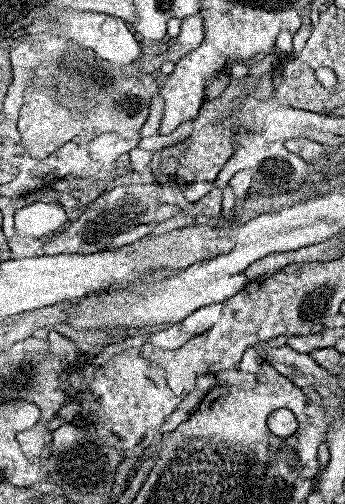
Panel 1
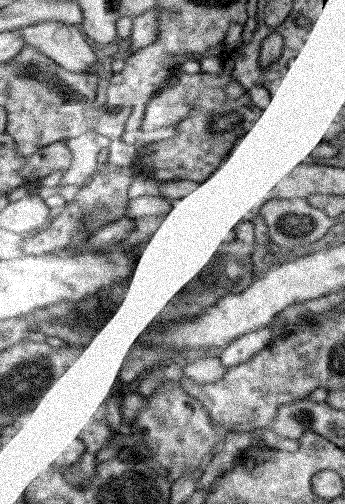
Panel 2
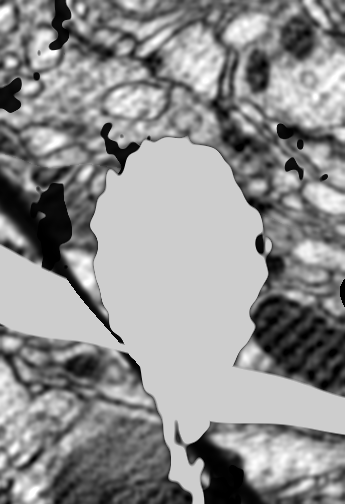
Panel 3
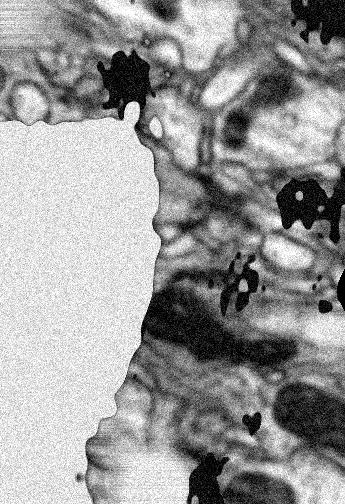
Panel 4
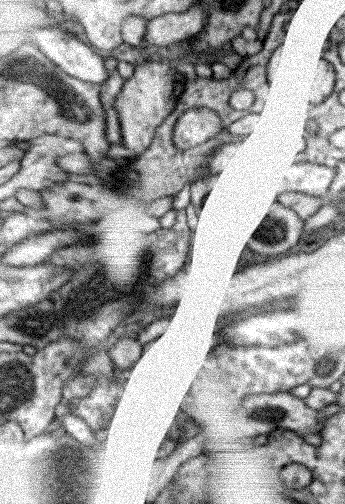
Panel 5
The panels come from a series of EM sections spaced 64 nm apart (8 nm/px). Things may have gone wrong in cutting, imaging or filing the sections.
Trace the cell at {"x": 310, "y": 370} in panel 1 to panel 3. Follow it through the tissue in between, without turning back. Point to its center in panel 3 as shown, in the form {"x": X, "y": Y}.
{"x": 81, "y": 363}

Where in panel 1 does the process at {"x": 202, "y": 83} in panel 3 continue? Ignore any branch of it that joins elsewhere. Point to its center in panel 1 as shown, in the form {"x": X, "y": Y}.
{"x": 243, "y": 9}

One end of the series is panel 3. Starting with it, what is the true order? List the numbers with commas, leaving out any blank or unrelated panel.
3, 4, 5, 2, 1

